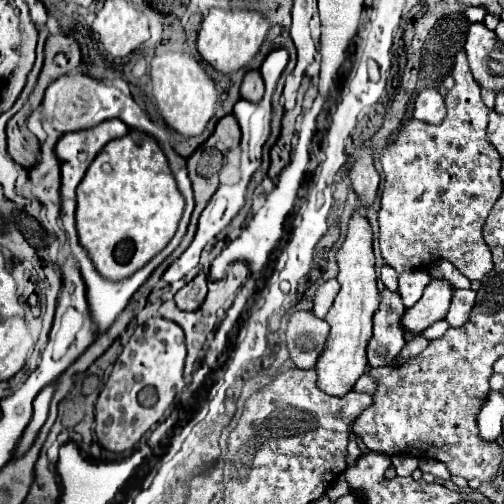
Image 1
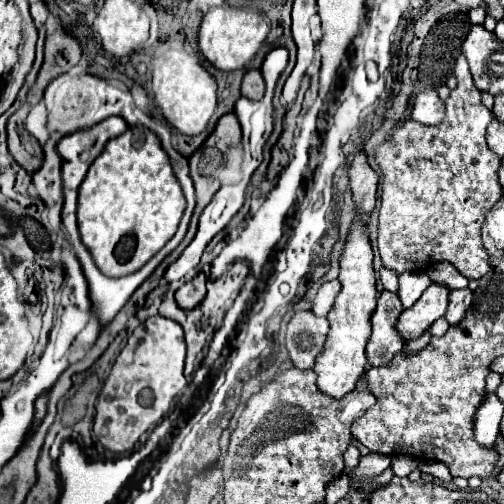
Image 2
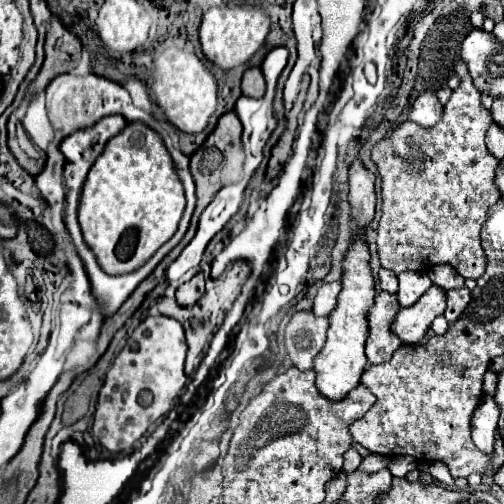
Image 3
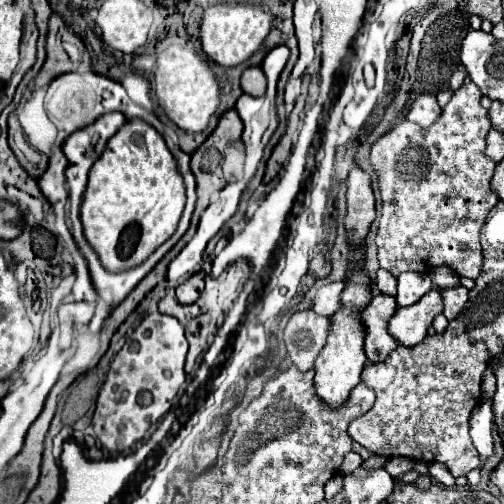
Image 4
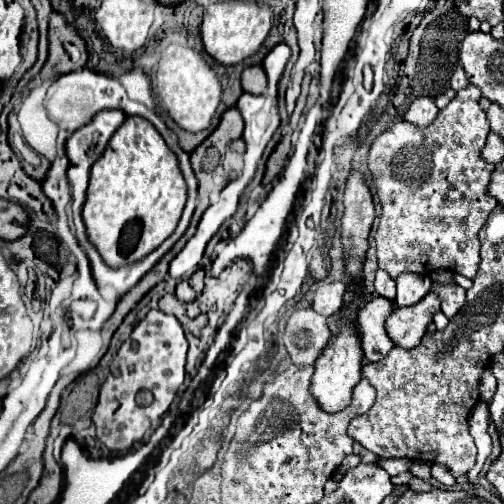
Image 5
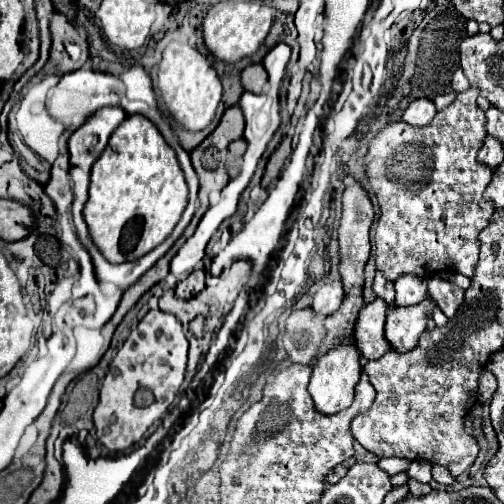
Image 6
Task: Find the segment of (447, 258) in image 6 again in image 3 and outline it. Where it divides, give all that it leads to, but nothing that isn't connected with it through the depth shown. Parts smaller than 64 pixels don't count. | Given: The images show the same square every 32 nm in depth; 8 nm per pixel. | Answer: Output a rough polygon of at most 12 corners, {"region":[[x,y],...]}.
{"region":[[464,60],[436,126],[372,150],[394,274],[486,272],[502,194]]}

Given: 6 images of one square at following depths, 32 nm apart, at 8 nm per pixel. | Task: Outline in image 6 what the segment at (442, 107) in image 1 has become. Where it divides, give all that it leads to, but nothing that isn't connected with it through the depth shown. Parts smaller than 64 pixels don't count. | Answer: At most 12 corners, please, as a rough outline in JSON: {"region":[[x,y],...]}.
{"region":[[428,98],[410,102],[402,120],[412,126],[428,126],[436,116]]}

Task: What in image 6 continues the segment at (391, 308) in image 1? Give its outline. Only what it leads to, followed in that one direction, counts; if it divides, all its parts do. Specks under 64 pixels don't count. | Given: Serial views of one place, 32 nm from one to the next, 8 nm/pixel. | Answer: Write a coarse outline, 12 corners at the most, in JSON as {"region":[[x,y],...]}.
{"region":[[364,304],[353,336],[362,356],[378,360],[390,350],[384,336],[388,304]]}

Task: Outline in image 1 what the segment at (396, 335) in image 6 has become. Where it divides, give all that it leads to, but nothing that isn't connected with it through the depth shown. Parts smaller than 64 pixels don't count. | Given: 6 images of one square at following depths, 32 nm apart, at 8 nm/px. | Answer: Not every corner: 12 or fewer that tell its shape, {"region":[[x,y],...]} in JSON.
{"region":[[432,278],[420,302],[404,312],[404,330],[416,334],[444,320],[454,286]]}

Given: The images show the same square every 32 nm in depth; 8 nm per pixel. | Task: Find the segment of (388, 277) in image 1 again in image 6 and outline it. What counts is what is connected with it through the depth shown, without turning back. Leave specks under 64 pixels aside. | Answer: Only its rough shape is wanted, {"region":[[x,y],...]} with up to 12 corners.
{"region":[[376,272],[374,294],[394,304],[394,282]]}

